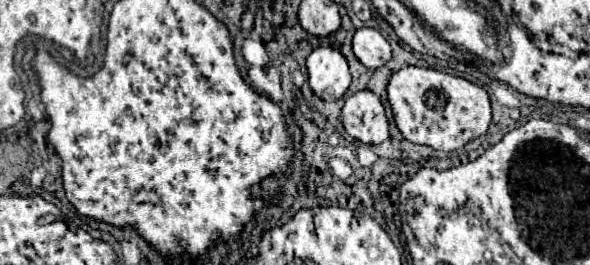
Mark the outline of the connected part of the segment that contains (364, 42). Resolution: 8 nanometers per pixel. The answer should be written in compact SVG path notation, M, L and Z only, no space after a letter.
M374 28L356 30L352 48L354 48L356 58L370 70L384 66L392 58L392 48L388 40Z

